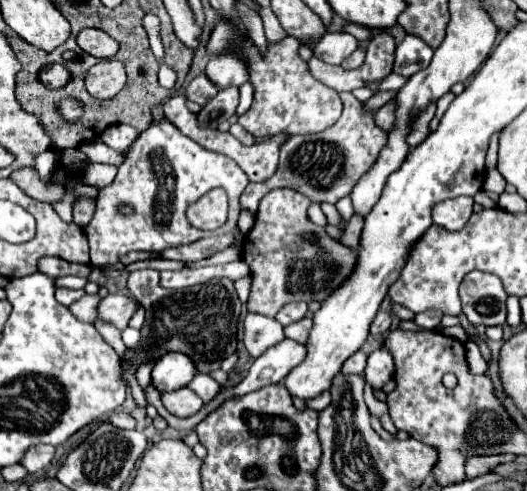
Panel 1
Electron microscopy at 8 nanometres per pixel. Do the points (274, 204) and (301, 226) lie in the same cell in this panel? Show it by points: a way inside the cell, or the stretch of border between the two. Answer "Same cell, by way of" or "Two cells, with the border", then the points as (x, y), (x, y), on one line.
Same cell, by way of (287, 222)

